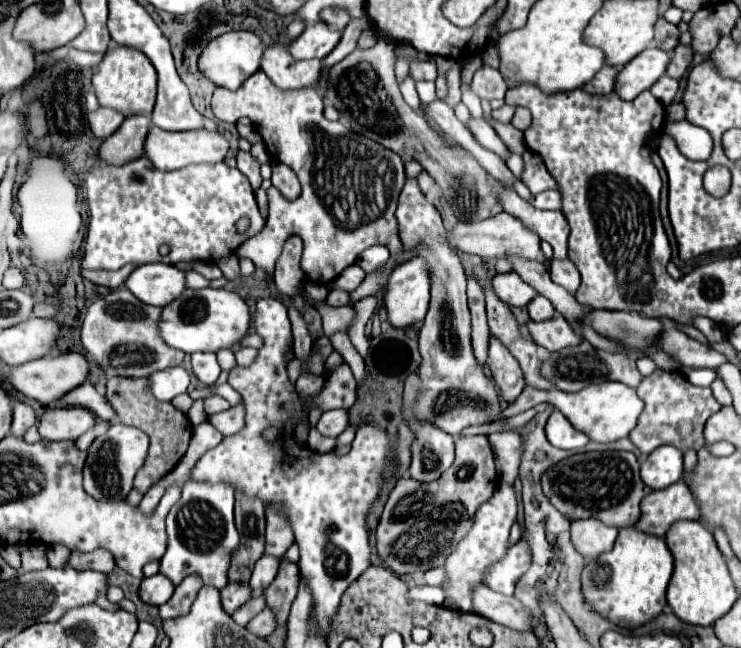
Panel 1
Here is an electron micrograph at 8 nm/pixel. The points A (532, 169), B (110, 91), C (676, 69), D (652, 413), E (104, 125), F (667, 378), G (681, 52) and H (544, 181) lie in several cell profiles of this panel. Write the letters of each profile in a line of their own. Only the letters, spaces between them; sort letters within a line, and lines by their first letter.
A H
B
C G
D F
E

